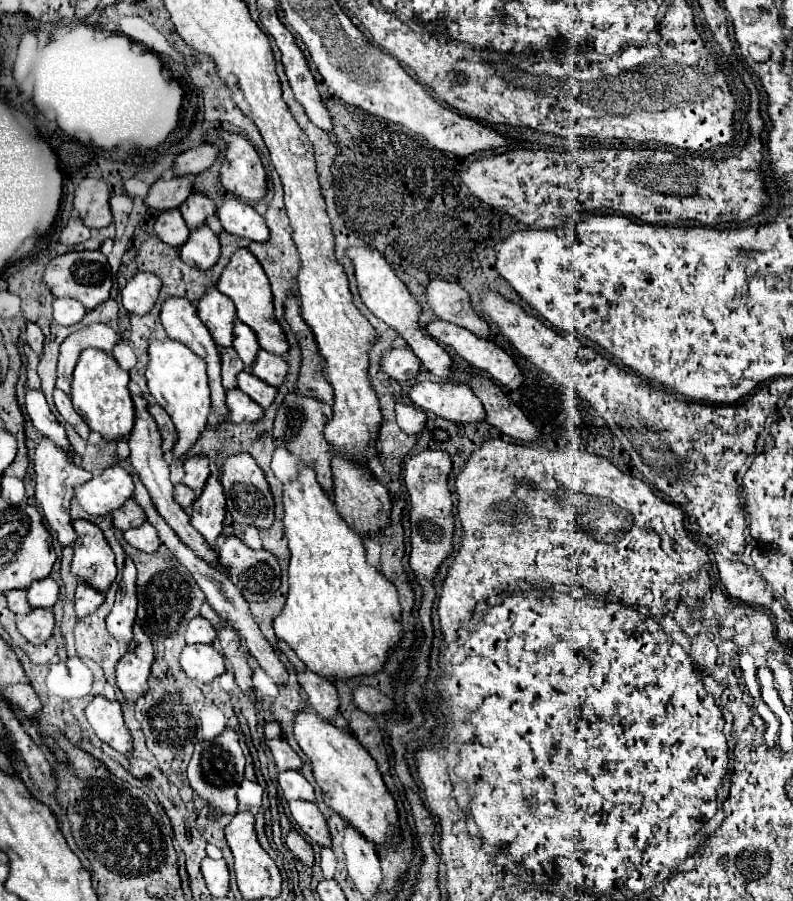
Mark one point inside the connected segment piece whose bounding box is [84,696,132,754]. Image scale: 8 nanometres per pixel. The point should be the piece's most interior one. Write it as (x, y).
(104, 716)

